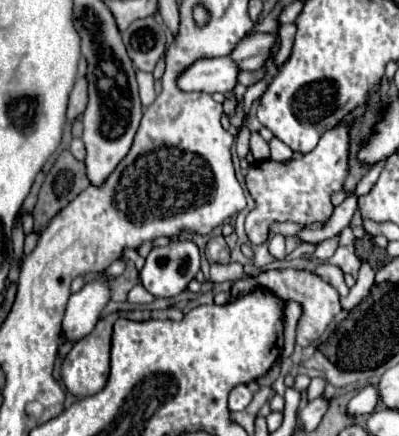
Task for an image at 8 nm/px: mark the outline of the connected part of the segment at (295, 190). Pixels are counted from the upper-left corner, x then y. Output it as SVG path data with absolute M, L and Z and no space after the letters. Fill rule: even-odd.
M341 125L337 129L329 129L321 135L317 147L301 157L293 157L285 163L279 161L259 161L249 167L245 175L245 185L255 199L257 207L249 213L245 221L247 237L253 245L263 245L269 233L271 223L293 221L299 225L325 223L333 205L329 201L331 193L343 191L343 181L347 177L347 155L349 155L349 129Z

